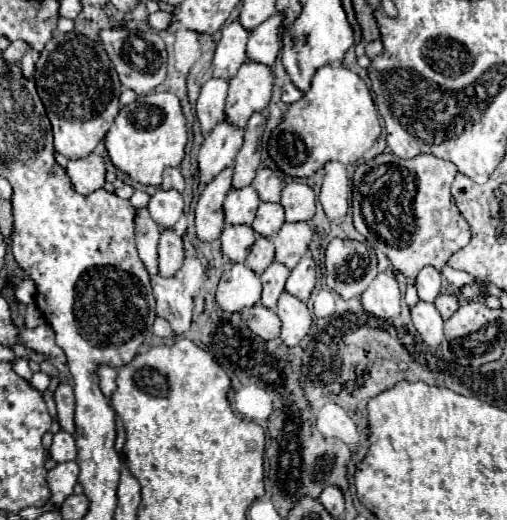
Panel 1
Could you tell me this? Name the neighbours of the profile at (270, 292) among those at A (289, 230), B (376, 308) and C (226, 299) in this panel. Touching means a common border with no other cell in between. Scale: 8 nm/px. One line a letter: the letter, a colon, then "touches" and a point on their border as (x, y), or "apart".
A: touches (283, 263)
B: apart
C: touches (261, 285)

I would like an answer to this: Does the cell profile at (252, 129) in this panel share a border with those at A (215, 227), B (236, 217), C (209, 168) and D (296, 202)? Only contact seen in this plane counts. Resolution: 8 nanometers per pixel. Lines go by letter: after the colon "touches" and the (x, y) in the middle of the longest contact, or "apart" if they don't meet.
A: touches (232, 176)
B: touches (241, 187)
C: touches (240, 147)
D: apart

